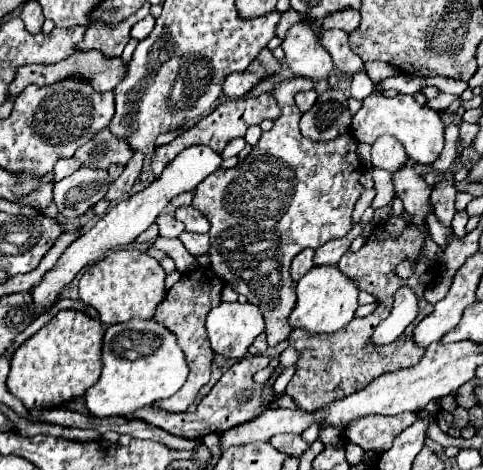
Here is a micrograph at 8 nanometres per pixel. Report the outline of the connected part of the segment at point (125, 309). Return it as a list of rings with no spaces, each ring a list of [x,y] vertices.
[[[116,250],[110,252],[100,262],[92,264],[80,278],[80,300],[98,310],[98,316],[104,324],[120,324],[130,318],[152,318],[158,304],[166,298],[164,288],[166,272],[156,258],[140,250]]]

